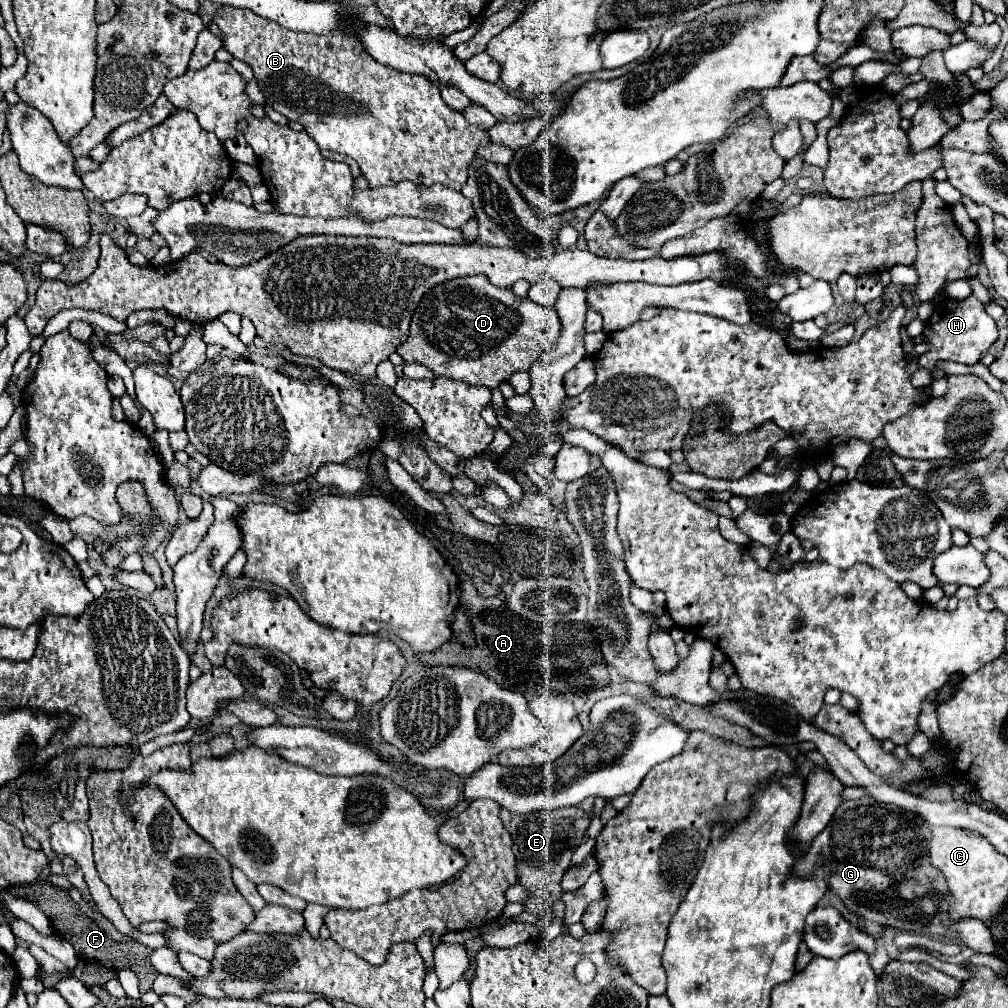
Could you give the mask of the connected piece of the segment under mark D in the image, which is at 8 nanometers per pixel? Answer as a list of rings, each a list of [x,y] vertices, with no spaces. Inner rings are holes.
[[[463,276],[453,278],[443,284],[437,284],[423,296],[413,318],[411,330],[405,344],[399,346],[397,354],[405,362],[417,362],[431,368],[439,376],[447,376],[453,380],[465,380],[473,386],[489,386],[497,388],[503,380],[507,380],[517,370],[529,370],[543,352],[551,352],[559,338],[559,314],[555,308],[545,308],[529,298],[515,296],[509,288],[493,286],[487,276]]]

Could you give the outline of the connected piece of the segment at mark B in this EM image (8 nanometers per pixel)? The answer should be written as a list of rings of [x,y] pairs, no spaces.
[[[219,6],[213,14],[213,24],[225,36],[223,48],[231,52],[233,58],[251,66],[255,80],[265,94],[265,102],[285,118],[303,124],[305,132],[315,138],[321,150],[353,158],[369,182],[369,188],[393,186],[401,180],[409,180],[421,186],[439,182],[453,190],[461,190],[467,182],[467,170],[477,148],[491,142],[487,130],[475,128],[461,112],[451,110],[443,102],[439,88],[433,86],[427,76],[407,76],[405,72],[395,72],[393,68],[371,60],[371,56],[363,52],[363,44],[359,44],[355,36],[347,36],[347,32],[329,32],[327,36],[291,32],[267,18],[247,12],[247,8],[239,10],[231,6]]]

